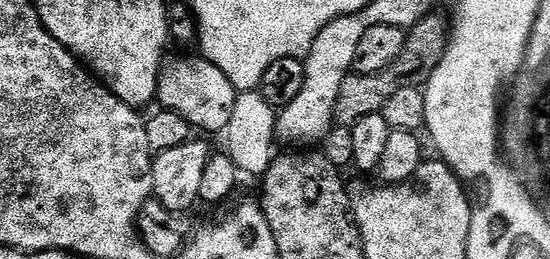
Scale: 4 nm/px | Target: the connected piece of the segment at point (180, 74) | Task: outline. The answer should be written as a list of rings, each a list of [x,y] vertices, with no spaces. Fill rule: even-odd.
[[[210,65],[169,66],[157,80],[156,100],[164,110],[178,114],[194,130],[221,133],[228,127],[238,99],[237,90],[217,68]]]

